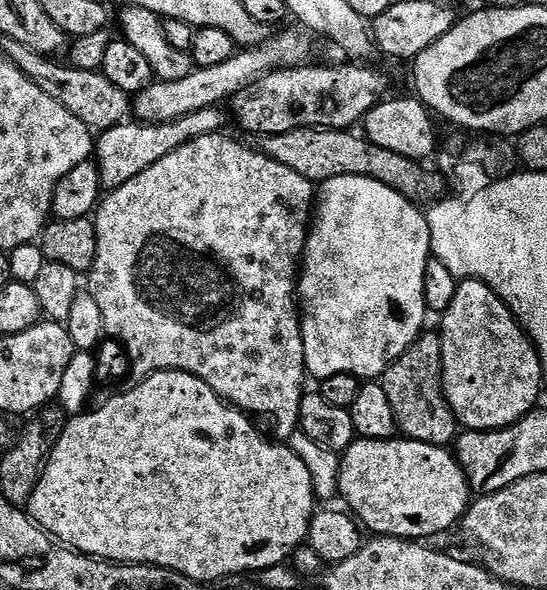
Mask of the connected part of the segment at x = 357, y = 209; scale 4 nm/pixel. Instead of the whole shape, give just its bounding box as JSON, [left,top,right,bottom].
[298,176,432,382]

